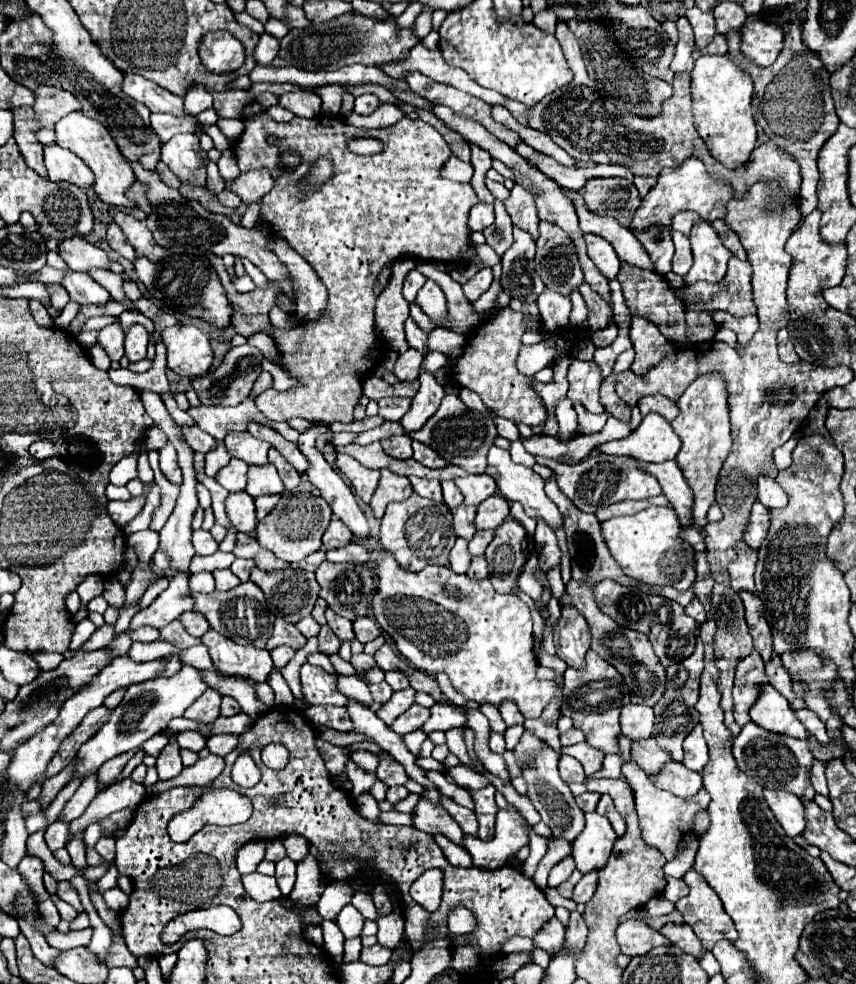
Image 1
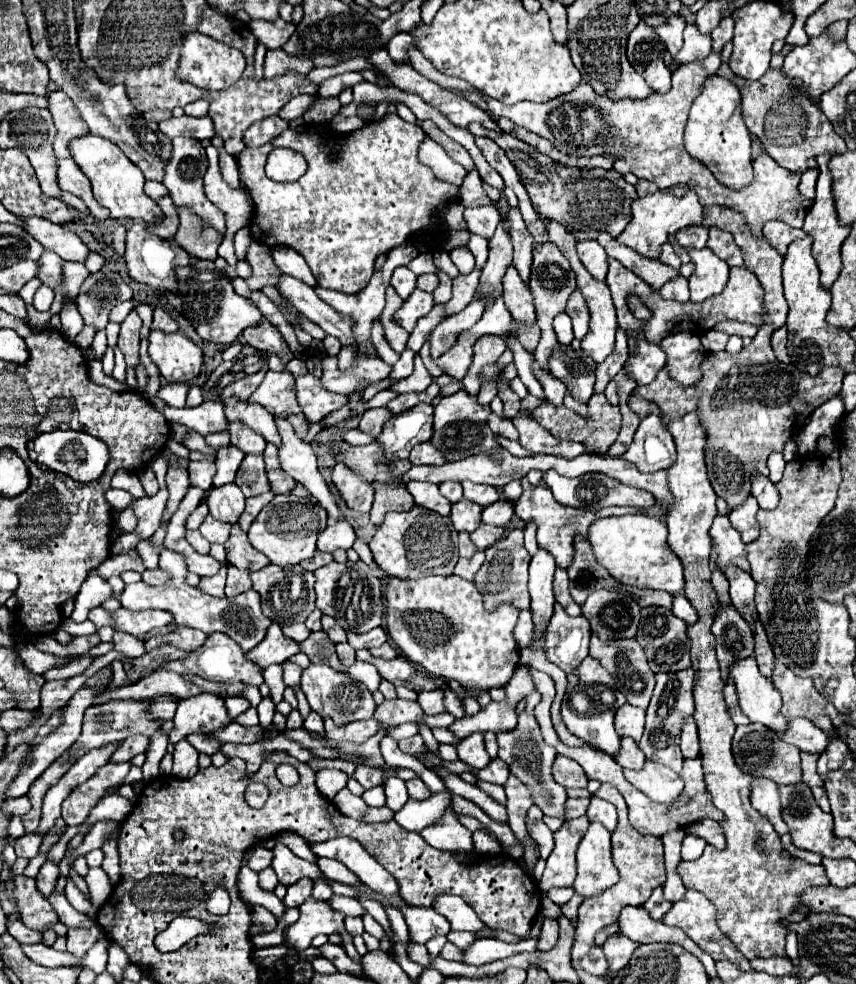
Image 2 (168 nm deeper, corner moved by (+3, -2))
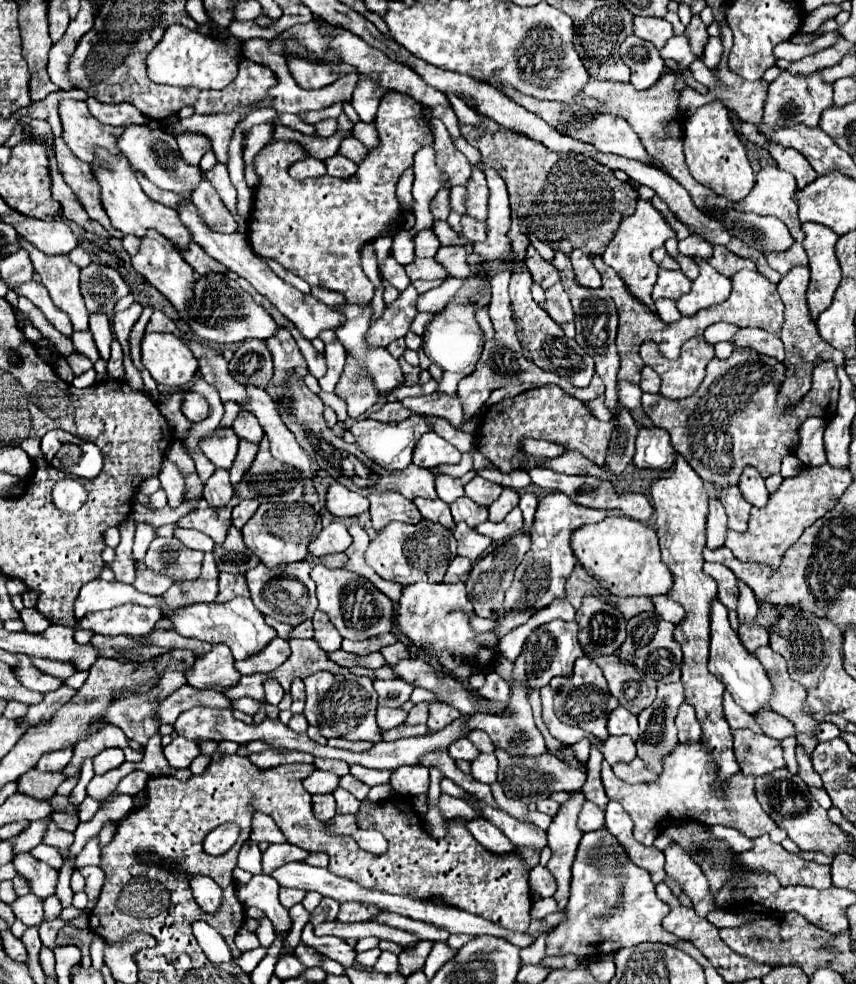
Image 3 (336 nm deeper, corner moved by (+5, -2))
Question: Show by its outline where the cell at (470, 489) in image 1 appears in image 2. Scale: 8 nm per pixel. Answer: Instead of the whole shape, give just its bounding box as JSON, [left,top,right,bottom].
[463,480,499,508]

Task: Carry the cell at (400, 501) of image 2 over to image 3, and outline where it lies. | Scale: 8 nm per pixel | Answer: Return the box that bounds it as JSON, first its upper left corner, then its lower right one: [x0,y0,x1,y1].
[367,492,423,532]

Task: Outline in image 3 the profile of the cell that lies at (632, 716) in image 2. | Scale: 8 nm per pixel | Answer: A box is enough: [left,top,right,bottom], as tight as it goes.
[607,706,639,740]

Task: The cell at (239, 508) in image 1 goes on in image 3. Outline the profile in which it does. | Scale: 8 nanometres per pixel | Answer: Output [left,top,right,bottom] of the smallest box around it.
[203,468,233,508]

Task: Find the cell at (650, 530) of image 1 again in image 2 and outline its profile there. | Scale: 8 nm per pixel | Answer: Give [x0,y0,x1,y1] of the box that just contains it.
[589,514,683,594]

